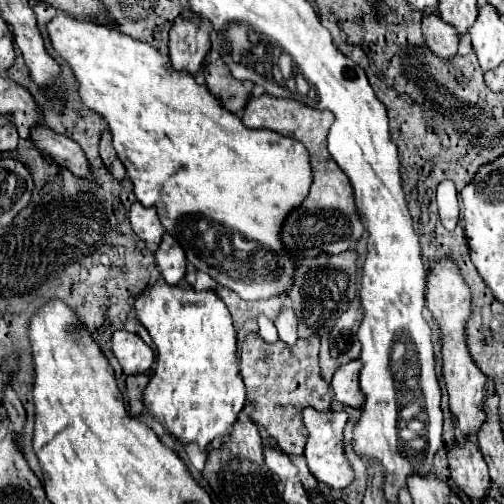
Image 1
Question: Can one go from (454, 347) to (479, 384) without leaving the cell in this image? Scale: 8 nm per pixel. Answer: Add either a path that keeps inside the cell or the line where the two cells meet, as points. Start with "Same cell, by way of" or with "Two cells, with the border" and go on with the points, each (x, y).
Same cell, by way of (472, 371)

